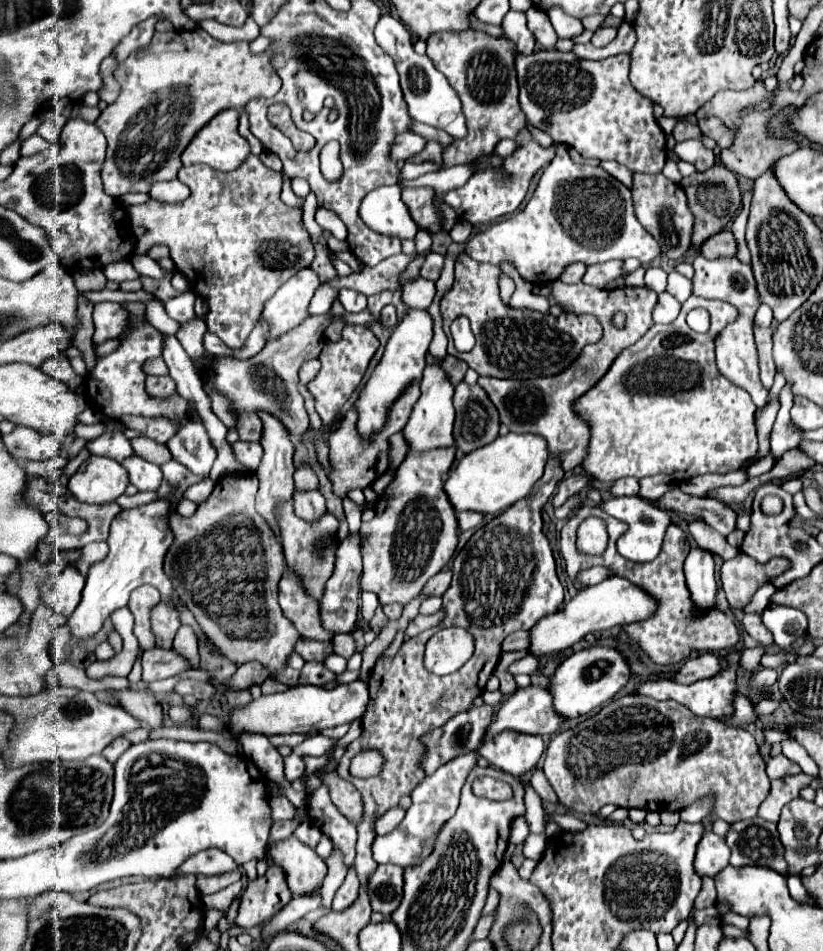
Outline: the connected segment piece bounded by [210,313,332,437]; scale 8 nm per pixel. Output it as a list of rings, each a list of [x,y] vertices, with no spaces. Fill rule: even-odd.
[[[330,313],[326,315],[312,315],[302,325],[286,333],[284,337],[276,341],[268,341],[266,347],[252,359],[240,361],[240,359],[218,359],[214,365],[210,365],[210,381],[214,383],[216,391],[222,393],[226,399],[230,399],[230,411],[232,413],[258,413],[258,411],[270,411],[276,419],[282,419],[282,425],[288,429],[290,435],[306,435],[310,431],[310,419],[304,407],[304,399],[298,393],[298,369],[304,361],[318,357],[324,347],[324,331],[330,325]]]

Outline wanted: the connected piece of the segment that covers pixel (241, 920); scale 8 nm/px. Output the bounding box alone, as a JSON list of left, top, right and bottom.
[236,865,292,929]

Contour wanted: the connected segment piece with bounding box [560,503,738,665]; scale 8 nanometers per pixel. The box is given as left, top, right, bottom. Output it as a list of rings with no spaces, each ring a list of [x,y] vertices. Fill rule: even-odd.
[[[584,505],[580,507],[574,517],[570,517],[570,521],[564,525],[562,529],[562,539],[560,539],[560,549],[562,549],[562,557],[566,563],[566,573],[572,579],[574,587],[586,589],[584,583],[578,581],[578,573],[590,567],[606,567],[612,571],[612,575],[630,579],[636,587],[642,587],[656,603],[656,611],[650,619],[638,621],[638,623],[630,623],[626,627],[622,627],[626,631],[626,635],[638,643],[638,647],[656,663],[656,665],[672,665],[672,663],[680,663],[682,659],[688,659],[692,651],[720,651],[720,649],[730,649],[738,643],[738,629],[734,625],[734,621],[722,613],[718,607],[712,607],[712,611],[706,611],[706,615],[698,615],[698,619],[688,619],[690,617],[690,591],[684,583],[684,573],[682,573],[682,563],[688,555],[688,537],[682,531],[682,527],[678,523],[670,523],[662,541],[662,549],[660,555],[654,561],[646,561],[646,563],[634,563],[624,559],[618,551],[616,551],[616,539],[628,531],[628,523],[610,517],[608,513],[604,513],[598,505]],[[588,515],[600,515],[604,517],[606,525],[608,525],[608,549],[604,551],[602,557],[590,557],[590,555],[580,555],[576,551],[576,529],[580,525],[580,521]]]

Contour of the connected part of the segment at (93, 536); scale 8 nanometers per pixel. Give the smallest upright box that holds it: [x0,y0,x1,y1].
[66,499,122,549]

